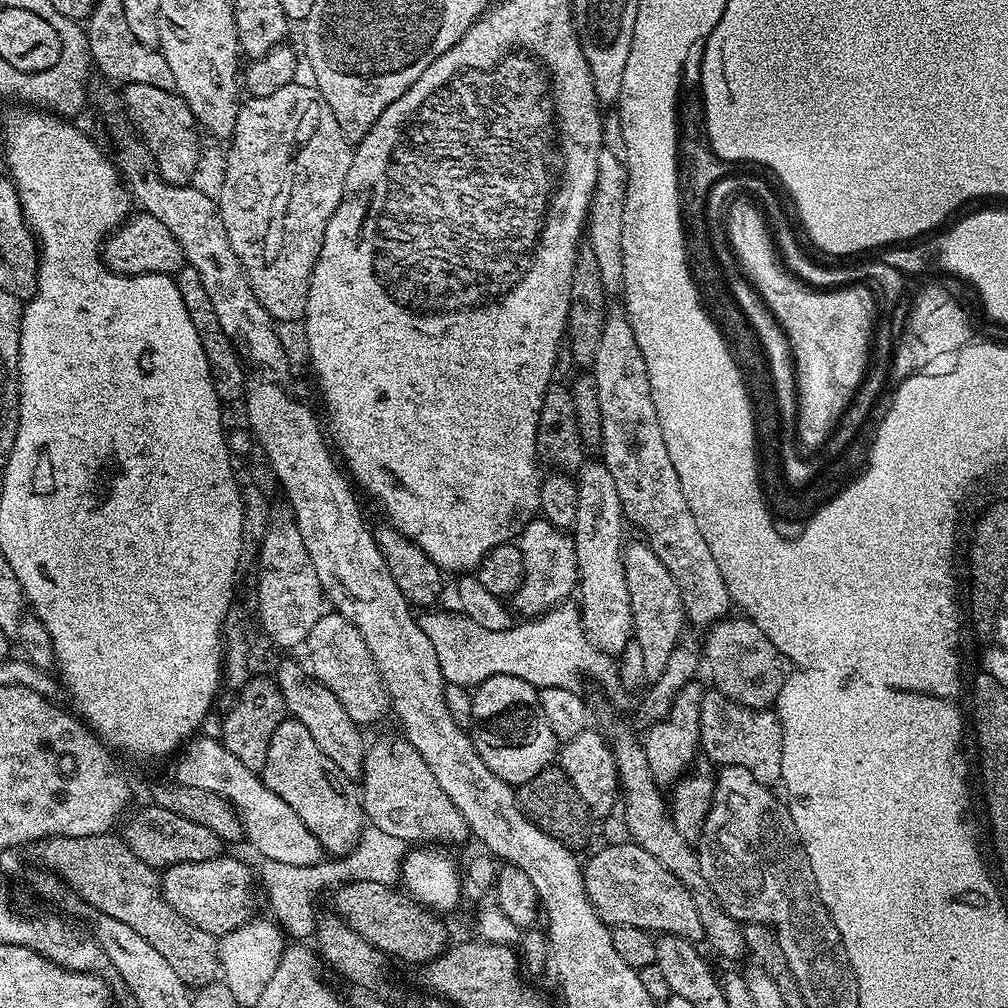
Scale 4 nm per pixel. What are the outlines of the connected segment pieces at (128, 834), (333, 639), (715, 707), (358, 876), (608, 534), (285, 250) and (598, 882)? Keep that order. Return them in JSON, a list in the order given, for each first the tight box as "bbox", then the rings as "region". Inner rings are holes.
[{"bbox":[122,806,222,870],"region":[[[155,806],[147,807],[140,808],[133,814],[132,821],[122,831],[122,839],[151,868],[163,870],[184,862],[206,862],[221,855],[222,841],[218,834],[214,834],[214,830],[206,830],[206,826],[198,826],[198,822],[182,818],[182,814],[174,814]]]},{"bbox":[306,610,389,724],"region":[[[335,610],[325,611],[318,618],[306,641],[307,667],[311,675],[329,688],[330,693],[342,704],[356,724],[376,724],[389,707],[388,691],[378,674],[378,666],[370,654],[370,646],[358,634],[358,630]]]},{"bbox":[700,691,782,786],"region":[[[705,691],[700,703],[700,746],[713,765],[743,766],[758,782],[769,786],[781,783],[782,726],[775,711],[747,708],[718,691]]]},{"bbox":[258,826,406,928],"region":[[[368,826],[360,833],[354,850],[343,858],[326,858],[314,866],[290,866],[286,862],[261,859],[258,884],[259,887],[260,884],[264,887],[264,892],[268,895],[273,918],[282,927],[288,928],[292,924],[292,908],[310,907],[316,900],[316,892],[323,888],[331,889],[354,880],[395,885],[401,879],[405,855],[406,841]]]},{"bbox":[570,459,634,658],"region":[[[585,459],[574,479],[578,490],[578,518],[574,518],[570,535],[576,543],[580,571],[578,607],[584,619],[584,629],[592,643],[605,656],[616,658],[623,653],[634,636],[622,555],[624,528],[626,529],[622,502],[618,498],[618,486],[614,486],[614,478],[610,475],[610,470],[606,470],[603,459]]]},{"bbox":[218,83,354,325],"region":[[[300,83],[287,84],[282,86],[282,90],[274,90],[274,94],[254,96],[241,103],[240,113],[232,131],[232,139],[227,145],[227,148],[229,147],[228,161],[224,164],[224,181],[220,184],[220,196],[218,195],[218,205],[222,222],[226,226],[226,235],[230,240],[230,245],[234,248],[234,253],[238,256],[238,261],[245,270],[246,278],[250,278],[250,290],[254,290],[254,298],[258,298],[258,302],[262,302],[262,306],[271,314],[273,320],[281,325],[292,324],[295,320],[296,323],[303,321],[314,262],[318,262],[326,226],[330,222],[334,210],[338,210],[338,202],[342,202],[346,174],[350,174],[350,162],[354,151],[353,145],[342,134],[342,126],[338,126],[338,118],[334,118],[334,110],[330,110],[326,98],[322,98],[322,94],[311,83]]]},{"bbox":[583,842,694,937],"region":[[[631,842],[625,844],[608,844],[605,848],[600,848],[592,857],[588,864],[583,865],[584,885],[589,902],[594,906],[594,910],[609,926],[638,926],[642,930],[653,934],[671,934],[673,936],[691,937],[694,932],[694,913],[692,910],[692,899],[690,890],[674,878],[658,858],[646,854],[642,846]]]}]

